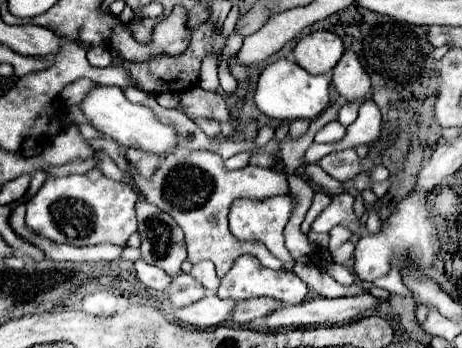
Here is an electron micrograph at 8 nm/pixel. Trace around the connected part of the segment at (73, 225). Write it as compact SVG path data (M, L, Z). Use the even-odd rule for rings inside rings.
M98 168L80 176L48 176L34 198L26 202L26 224L32 232L58 244L126 246L128 238L136 232L136 200L138 192L130 188L130 184L114 182Z

